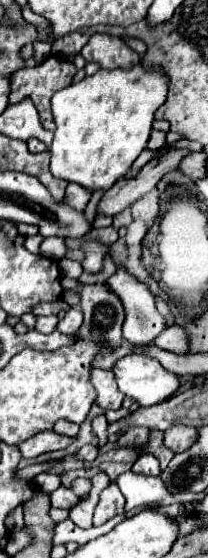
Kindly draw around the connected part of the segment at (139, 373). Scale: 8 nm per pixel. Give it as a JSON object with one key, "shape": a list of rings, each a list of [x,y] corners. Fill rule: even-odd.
{"shape":[[[131,354],[121,358],[115,368],[119,390],[141,406],[155,406],[169,400],[181,386],[179,378],[167,372],[155,358],[147,354]]]}

